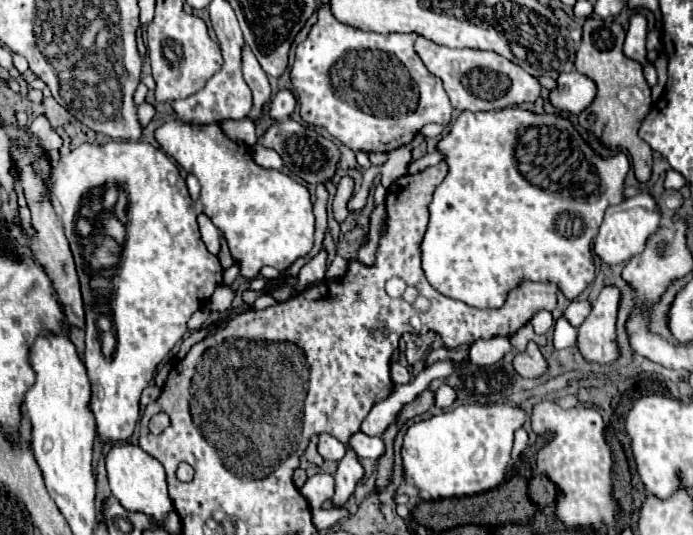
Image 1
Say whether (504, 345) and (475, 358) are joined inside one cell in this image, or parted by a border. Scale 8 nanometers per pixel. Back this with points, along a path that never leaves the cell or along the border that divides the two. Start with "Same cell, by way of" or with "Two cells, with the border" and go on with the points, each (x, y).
Same cell, by way of (490, 351)

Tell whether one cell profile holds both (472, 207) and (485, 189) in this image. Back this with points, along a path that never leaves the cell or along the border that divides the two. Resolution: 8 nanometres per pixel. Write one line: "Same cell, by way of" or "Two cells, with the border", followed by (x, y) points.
Same cell, by way of (475, 195)

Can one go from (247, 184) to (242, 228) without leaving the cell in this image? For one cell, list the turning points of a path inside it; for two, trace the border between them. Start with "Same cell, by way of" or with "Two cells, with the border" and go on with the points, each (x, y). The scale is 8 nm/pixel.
Same cell, by way of (242, 206)

